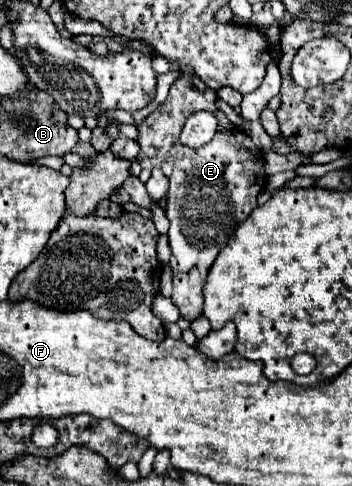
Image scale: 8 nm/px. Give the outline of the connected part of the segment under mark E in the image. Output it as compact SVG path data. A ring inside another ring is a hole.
M188 73L173 83L166 103L150 113L138 127L138 161L142 169L158 167L170 181L166 215L170 219L172 303L188 321L202 315L202 285L206 275L228 237L256 207L256 197L266 183L262 151L244 131L228 121L228 117L216 107L216 99L216 91L206 87L196 75ZM194 111L210 111L220 123L216 137L202 149L184 147L178 139L186 119Z

